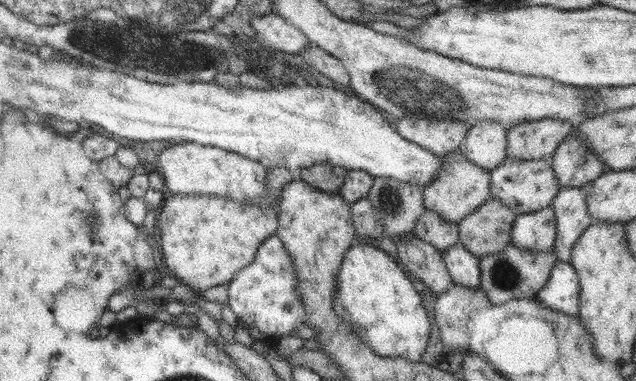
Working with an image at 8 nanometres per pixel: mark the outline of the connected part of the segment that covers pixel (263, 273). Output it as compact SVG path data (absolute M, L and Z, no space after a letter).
M276 234L259 246L253 263L235 273L228 285L228 292L228 304L237 319L242 319L252 329L258 329L272 347L275 347L277 337L293 335L295 330L308 323L305 307L296 291L293 260Z

